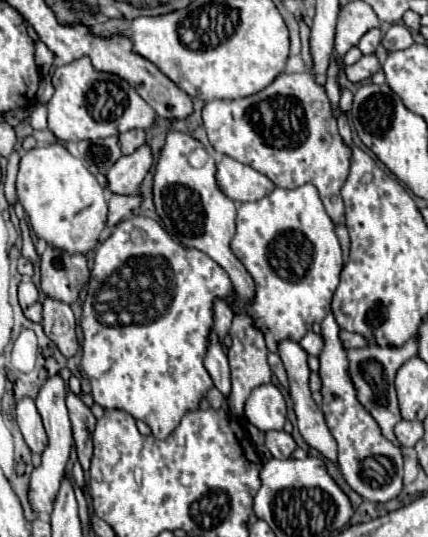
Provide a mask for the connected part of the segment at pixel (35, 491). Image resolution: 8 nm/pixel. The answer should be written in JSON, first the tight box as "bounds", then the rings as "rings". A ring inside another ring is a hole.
{"bounds":[29,374,73,514],"rings":[[[59,374],[49,378],[43,384],[43,388],[39,390],[39,396],[35,398],[35,402],[37,402],[37,410],[39,410],[41,418],[43,418],[47,436],[49,436],[49,444],[41,454],[41,466],[37,466],[31,472],[31,478],[29,478],[29,502],[31,502],[31,508],[37,514],[51,514],[57,492],[59,492],[59,486],[61,486],[61,480],[65,476],[65,466],[69,462],[69,452],[71,452],[71,444],[73,444],[71,422],[69,422],[67,408],[65,408],[65,382],[61,380]]]}

